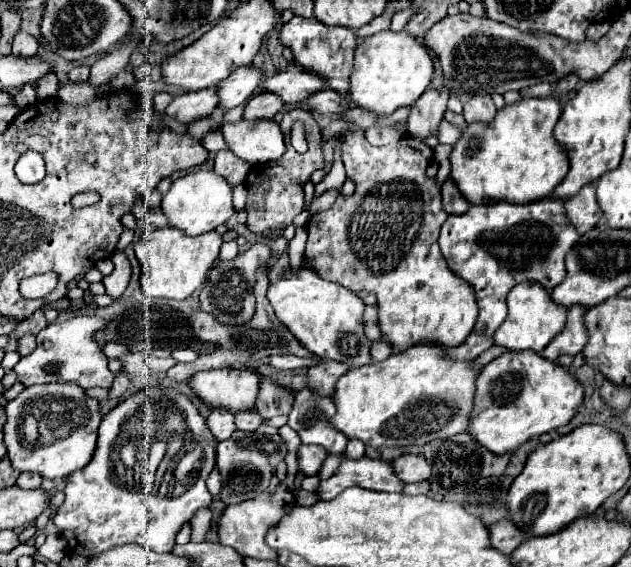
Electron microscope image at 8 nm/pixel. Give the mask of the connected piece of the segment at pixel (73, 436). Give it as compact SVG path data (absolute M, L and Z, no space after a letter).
M35 384L25 388L7 406L5 446L11 464L19 472L39 472L43 478L63 478L87 466L95 454L97 426L101 422L99 402L75 384Z

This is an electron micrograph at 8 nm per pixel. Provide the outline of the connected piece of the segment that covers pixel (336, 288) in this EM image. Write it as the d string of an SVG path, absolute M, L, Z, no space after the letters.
M303 266L297 274L279 278L271 284L267 298L277 318L295 334L295 338L313 354L323 360L347 362L351 366L363 366L371 362L371 342L363 332L363 310L365 302L345 286L327 282L311 266Z

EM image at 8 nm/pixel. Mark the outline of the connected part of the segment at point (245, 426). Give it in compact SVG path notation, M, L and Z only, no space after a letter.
M243 410L235 414L235 426L243 432L255 432L259 426L263 426L263 422L265 418L261 418L257 410Z

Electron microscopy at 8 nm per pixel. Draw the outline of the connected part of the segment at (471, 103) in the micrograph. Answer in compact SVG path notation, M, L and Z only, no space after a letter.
M475 94L463 106L463 116L465 116L467 124L477 122L477 120L489 122L495 116L495 112L497 112L497 108L495 108L491 96L479 96L479 94Z

